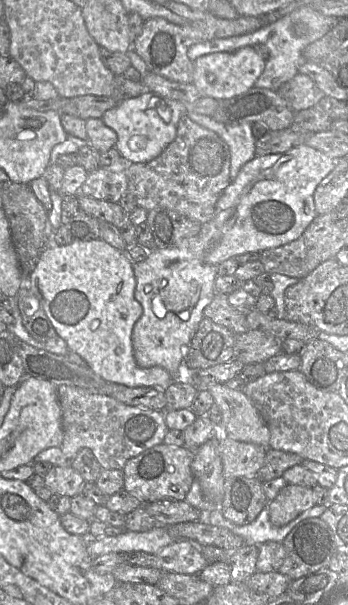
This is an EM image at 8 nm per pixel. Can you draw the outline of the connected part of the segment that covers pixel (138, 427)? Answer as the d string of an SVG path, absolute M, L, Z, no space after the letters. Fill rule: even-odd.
M57 387L61 407L62 453L71 461L78 451L88 448L103 469L123 470L126 462L145 450L164 443L168 427L164 411L126 405L110 396L89 392L79 387Z

